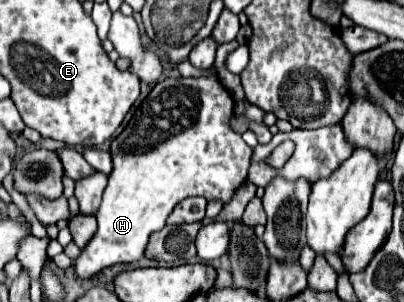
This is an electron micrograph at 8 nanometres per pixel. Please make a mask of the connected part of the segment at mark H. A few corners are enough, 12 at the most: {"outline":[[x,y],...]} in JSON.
{"outline":[[168,76],[110,152],[80,278],[134,262],[188,196],[228,202],[252,148],[218,76]]}

